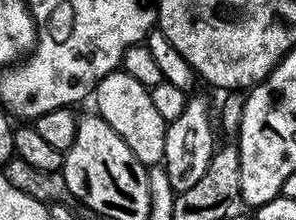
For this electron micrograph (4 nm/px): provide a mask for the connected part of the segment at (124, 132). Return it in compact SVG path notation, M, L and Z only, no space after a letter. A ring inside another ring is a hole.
M117 70L98 81L94 93L95 100L95 115L101 116L106 126L110 126L110 130L114 130L114 134L118 134L118 138L122 138L126 146L130 146L130 154L134 154L138 162L151 166L159 165L163 161L168 124L162 118L162 114L158 114L154 102L150 102L150 89L142 86L142 82L135 78L130 78L130 74Z

